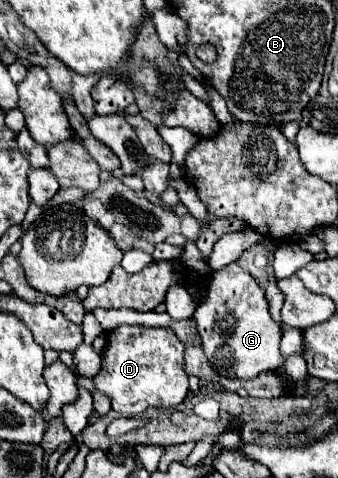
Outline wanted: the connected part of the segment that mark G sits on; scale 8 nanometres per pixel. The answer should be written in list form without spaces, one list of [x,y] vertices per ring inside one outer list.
[[[230,263],[224,269],[212,273],[208,283],[208,297],[204,303],[198,303],[194,319],[198,323],[208,363],[220,377],[256,379],[260,373],[270,371],[278,365],[284,365],[294,381],[304,380],[308,376],[307,365],[302,356],[280,355],[278,345],[282,329],[268,313],[264,291],[238,263]]]

